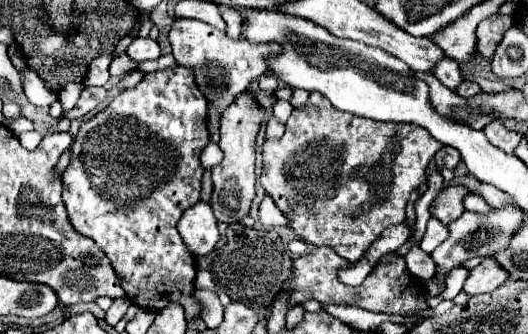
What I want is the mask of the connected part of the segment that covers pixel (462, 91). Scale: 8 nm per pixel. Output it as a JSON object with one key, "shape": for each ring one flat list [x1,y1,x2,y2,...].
{"shape":[[465,80,465,82,457,88,457,94,463,96,463,98,473,98,473,96,483,94,483,90,481,90,481,86,479,86,477,82,469,82,469,80]]}

